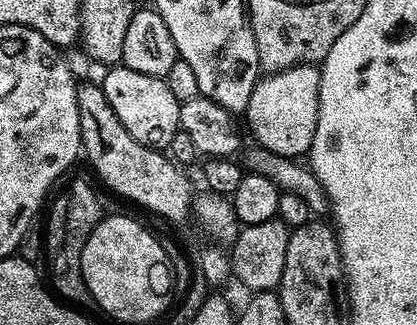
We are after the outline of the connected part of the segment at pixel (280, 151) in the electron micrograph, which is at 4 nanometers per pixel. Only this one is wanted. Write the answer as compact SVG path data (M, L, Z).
M315 64L294 65L277 73L261 76L250 95L246 110L248 129L257 146L266 151L274 151L274 155L303 158L314 143L314 127L318 127L318 91L320 90L320 70Z

